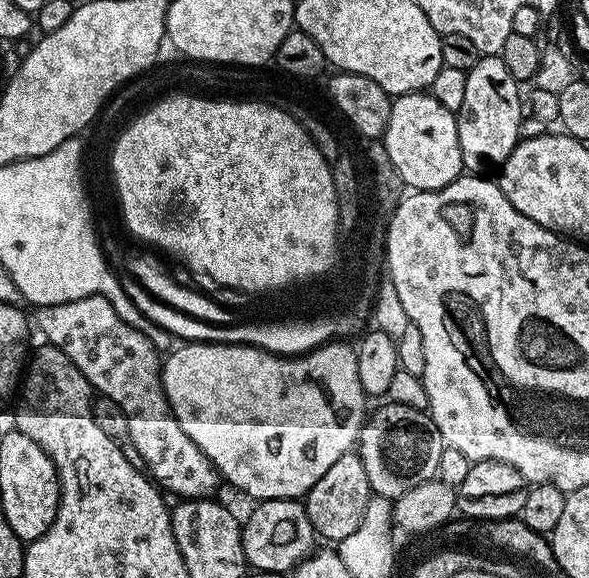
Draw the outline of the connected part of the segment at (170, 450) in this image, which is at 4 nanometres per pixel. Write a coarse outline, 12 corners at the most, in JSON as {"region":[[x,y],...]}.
{"region":[[91,295],[42,305],[38,328],[129,419],[166,493],[212,493],[149,339]]}

